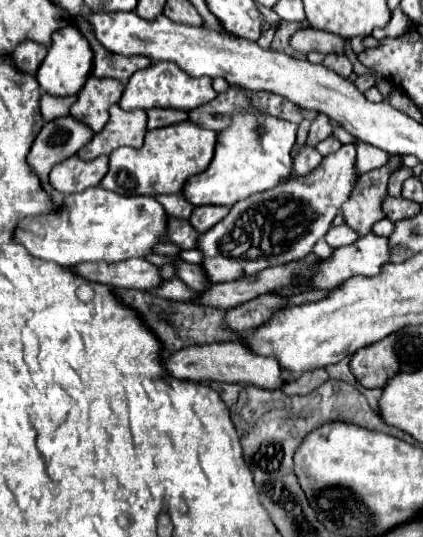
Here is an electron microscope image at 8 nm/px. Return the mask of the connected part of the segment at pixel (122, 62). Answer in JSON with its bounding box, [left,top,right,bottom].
[78,18,152,82]

